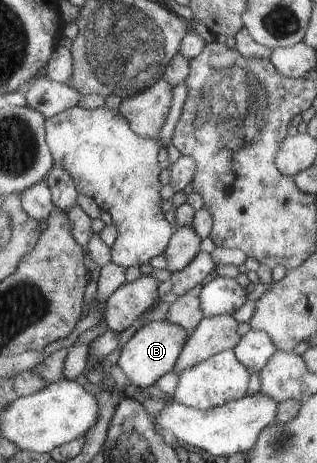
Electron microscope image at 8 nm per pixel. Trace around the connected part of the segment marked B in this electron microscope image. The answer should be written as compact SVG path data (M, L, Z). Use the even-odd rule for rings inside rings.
M151 321L137 329L131 339L119 349L116 365L125 374L127 381L139 388L155 385L165 373L171 372L186 344L188 334L179 325L164 321Z

